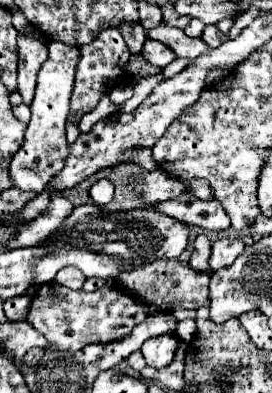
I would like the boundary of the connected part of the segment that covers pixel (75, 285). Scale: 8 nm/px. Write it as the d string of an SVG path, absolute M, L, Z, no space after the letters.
M66 267L66 269L60 269L56 273L56 283L68 287L68 289L82 289L82 283L84 283L84 275L80 269L76 267Z

